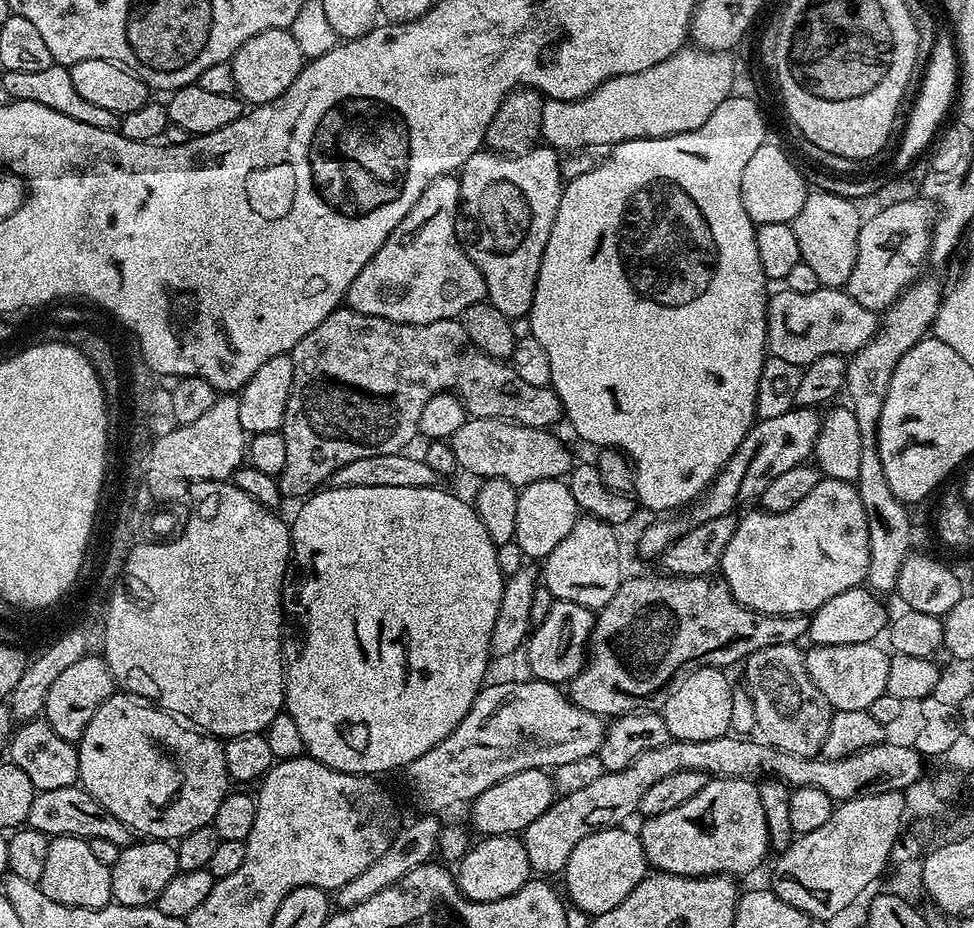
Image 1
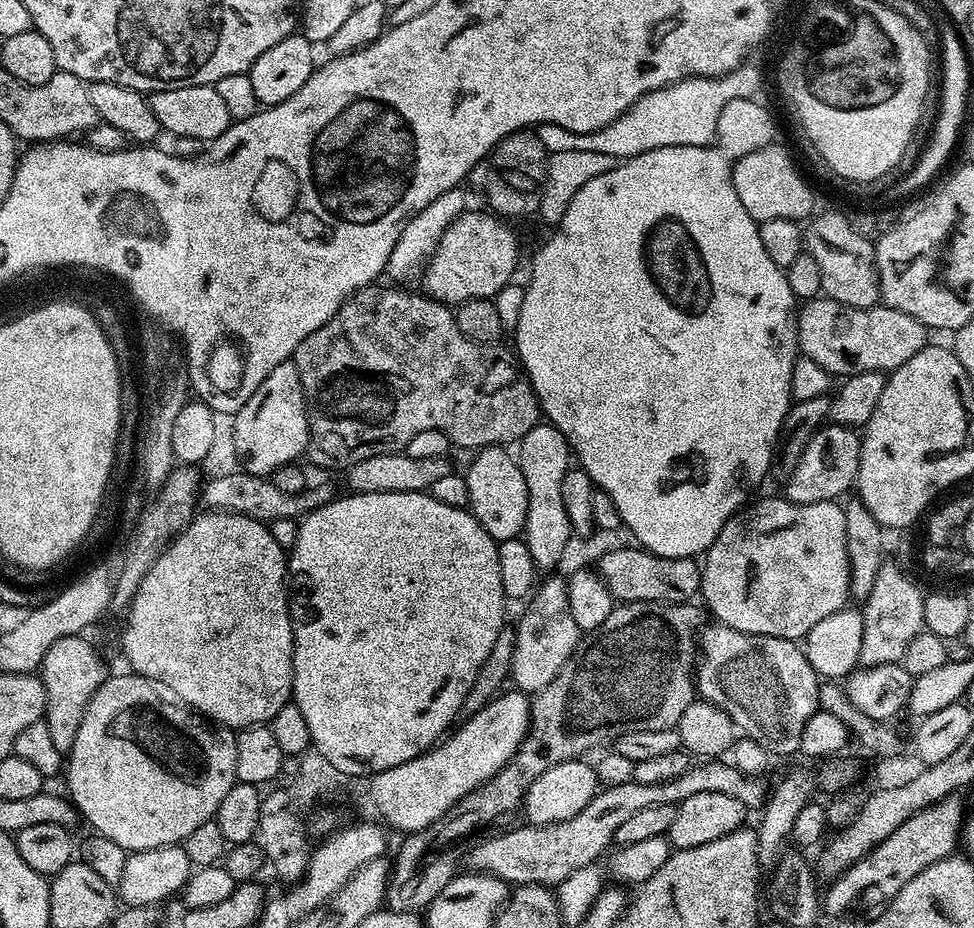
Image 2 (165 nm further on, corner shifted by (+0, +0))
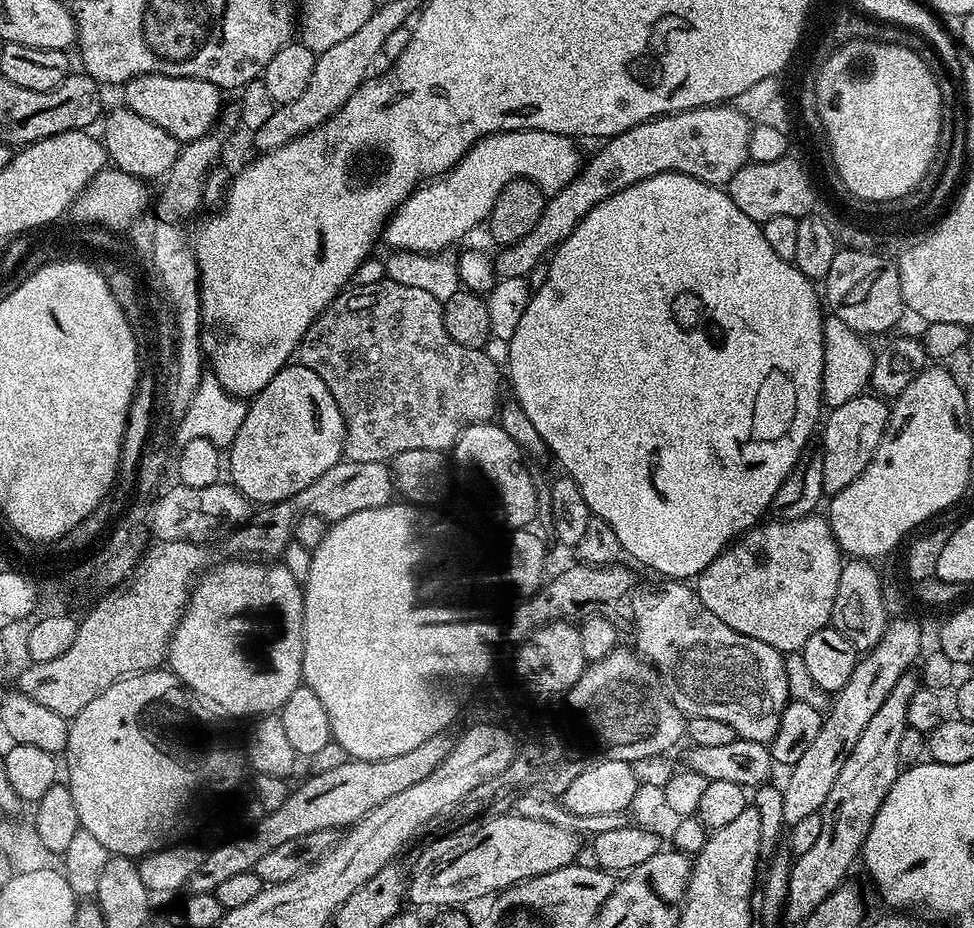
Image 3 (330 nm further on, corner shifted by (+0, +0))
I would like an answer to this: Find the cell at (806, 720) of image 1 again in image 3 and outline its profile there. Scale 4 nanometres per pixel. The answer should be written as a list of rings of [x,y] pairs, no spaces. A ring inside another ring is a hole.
[[[665,579],[657,588],[638,592],[631,597],[632,624],[636,627],[634,648],[652,665],[674,706],[678,706],[685,717],[718,718],[726,722],[726,726],[734,726],[741,740],[771,745],[774,734],[778,734],[782,710],[790,699],[782,653],[774,650],[774,646],[766,646],[766,642],[758,642],[758,638],[746,638],[746,634],[730,630],[722,618],[702,606],[691,583]]]

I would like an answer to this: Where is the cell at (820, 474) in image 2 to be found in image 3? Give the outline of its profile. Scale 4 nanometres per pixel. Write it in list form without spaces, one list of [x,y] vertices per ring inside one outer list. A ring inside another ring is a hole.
[[[865,394],[850,398],[850,402],[842,402],[842,406],[827,413],[822,424],[822,482],[825,493],[835,494],[846,490],[846,486],[850,486],[850,482],[854,482],[854,478],[858,478],[858,474],[866,470],[870,458],[874,458],[884,437],[889,411],[890,404],[887,399],[875,394]]]

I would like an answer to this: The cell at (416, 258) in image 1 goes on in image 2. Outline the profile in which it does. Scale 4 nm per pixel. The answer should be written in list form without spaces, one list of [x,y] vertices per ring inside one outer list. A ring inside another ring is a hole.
[[[467,210],[453,222],[452,225],[441,236],[441,240],[437,244],[437,248],[433,255],[429,257],[428,263],[424,265],[422,271],[422,281],[424,280],[423,291],[427,295],[431,296],[433,300],[439,300],[441,304],[449,306],[459,306],[465,304],[468,300],[486,300],[489,298],[495,298],[506,285],[513,283],[514,277],[512,276],[516,272],[516,267],[520,264],[520,240],[516,237],[516,232],[512,228],[507,228],[505,221],[501,217],[493,214],[491,211],[483,210],[484,212],[473,212],[473,210]]]

